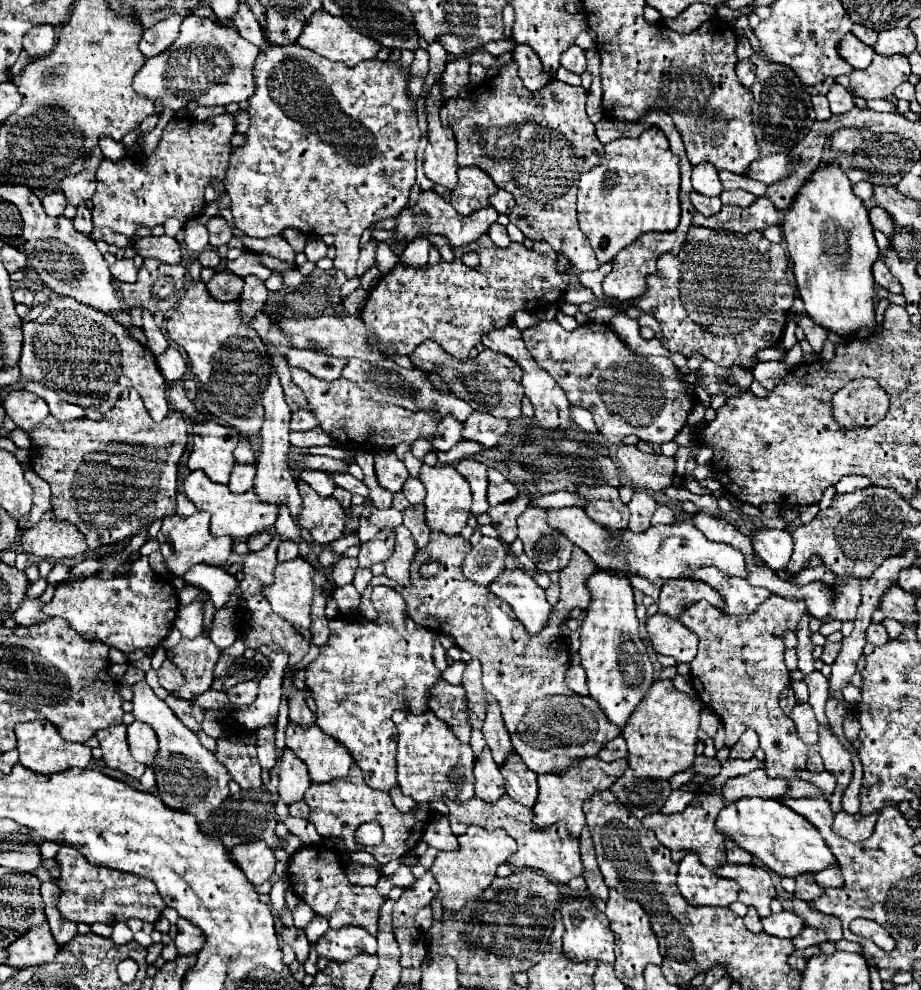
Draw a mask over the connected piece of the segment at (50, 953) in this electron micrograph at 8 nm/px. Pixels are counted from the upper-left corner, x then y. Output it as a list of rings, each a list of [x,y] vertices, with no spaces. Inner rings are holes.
[[[33,925],[23,937],[7,947],[9,959],[7,965],[11,967],[29,967],[51,963],[59,951],[57,941],[51,935],[49,925]]]

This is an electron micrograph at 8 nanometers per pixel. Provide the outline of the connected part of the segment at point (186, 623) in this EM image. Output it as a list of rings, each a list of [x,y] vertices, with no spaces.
[[[203,593],[203,597],[195,599],[191,605],[179,607],[175,627],[181,631],[183,637],[197,637],[203,633],[203,601],[201,599],[209,599],[209,595]]]

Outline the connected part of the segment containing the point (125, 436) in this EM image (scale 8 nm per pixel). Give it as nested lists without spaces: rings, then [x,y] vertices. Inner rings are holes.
[[[127,389],[121,393],[115,407],[99,421],[55,421],[55,417],[49,415],[39,429],[33,429],[27,435],[31,439],[31,469],[51,485],[51,511],[57,519],[73,523],[83,533],[91,549],[125,541],[139,529],[149,527],[151,521],[175,515],[177,465],[187,445],[187,425],[183,413],[169,411],[167,417],[157,423],[147,413],[139,393],[135,389]]]

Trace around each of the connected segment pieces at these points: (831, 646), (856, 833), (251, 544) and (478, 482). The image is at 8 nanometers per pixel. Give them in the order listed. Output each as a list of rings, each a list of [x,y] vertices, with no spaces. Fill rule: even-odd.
[[[827,641],[827,643],[823,645],[823,655],[821,655],[821,661],[831,665],[831,663],[835,661],[835,657],[839,655],[839,649],[841,649],[841,643],[829,643],[829,641]]]
[[[839,811],[835,813],[835,823],[833,823],[833,831],[849,841],[865,841],[867,837],[871,837],[875,821],[877,821],[879,813],[871,813],[867,817],[861,817],[861,813],[849,815],[847,811]]]
[[[264,531],[251,536],[247,541],[247,545],[250,551],[259,551],[263,549],[263,547],[265,547],[270,540],[271,535],[269,531]]]
[[[461,459],[455,469],[467,479],[471,485],[473,493],[473,503],[471,503],[471,513],[479,515],[489,509],[487,503],[487,467],[475,459]]]

